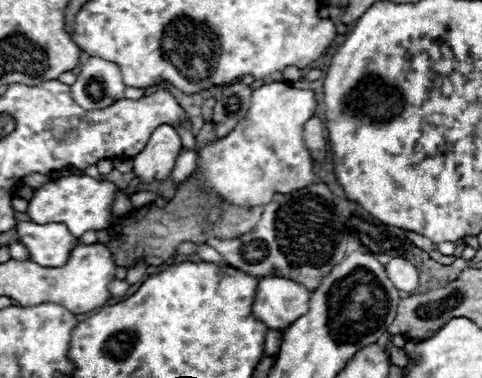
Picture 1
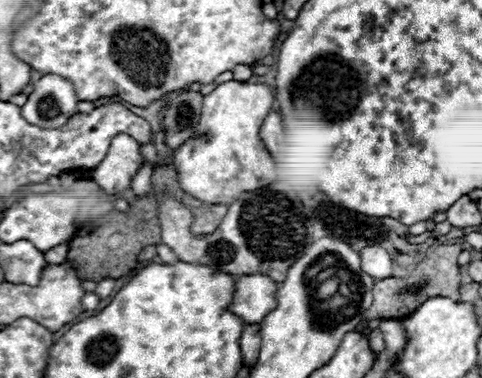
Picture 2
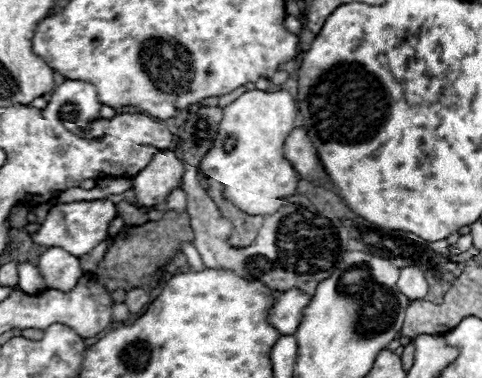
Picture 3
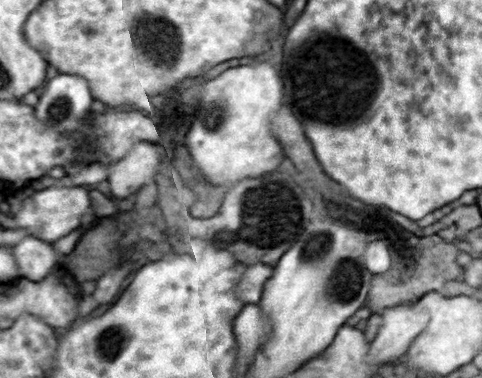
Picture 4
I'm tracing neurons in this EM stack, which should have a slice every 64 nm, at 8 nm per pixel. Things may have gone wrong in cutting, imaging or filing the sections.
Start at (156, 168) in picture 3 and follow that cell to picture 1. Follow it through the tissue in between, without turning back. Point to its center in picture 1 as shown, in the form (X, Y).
(156, 164)

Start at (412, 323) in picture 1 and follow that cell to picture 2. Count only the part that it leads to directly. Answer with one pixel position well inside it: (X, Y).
(439, 275)

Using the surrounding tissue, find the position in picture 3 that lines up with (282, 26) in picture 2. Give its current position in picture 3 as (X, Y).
(307, 37)

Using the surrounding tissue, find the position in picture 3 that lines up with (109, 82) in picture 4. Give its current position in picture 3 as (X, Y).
(117, 88)

